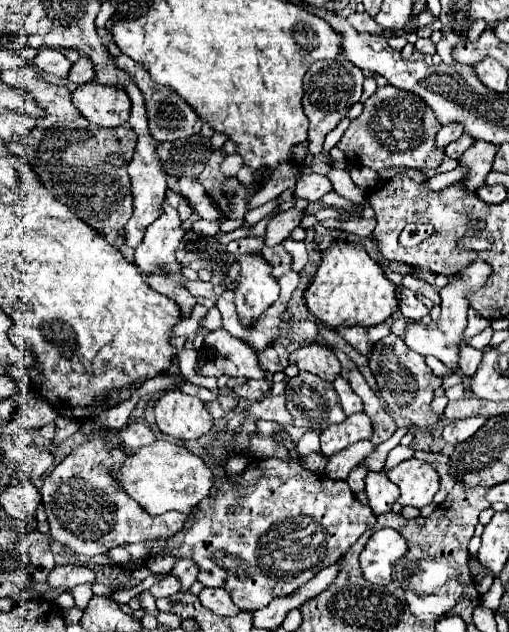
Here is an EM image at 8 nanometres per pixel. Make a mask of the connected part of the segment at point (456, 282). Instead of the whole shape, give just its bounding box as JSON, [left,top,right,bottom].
[404,260,492,370]

